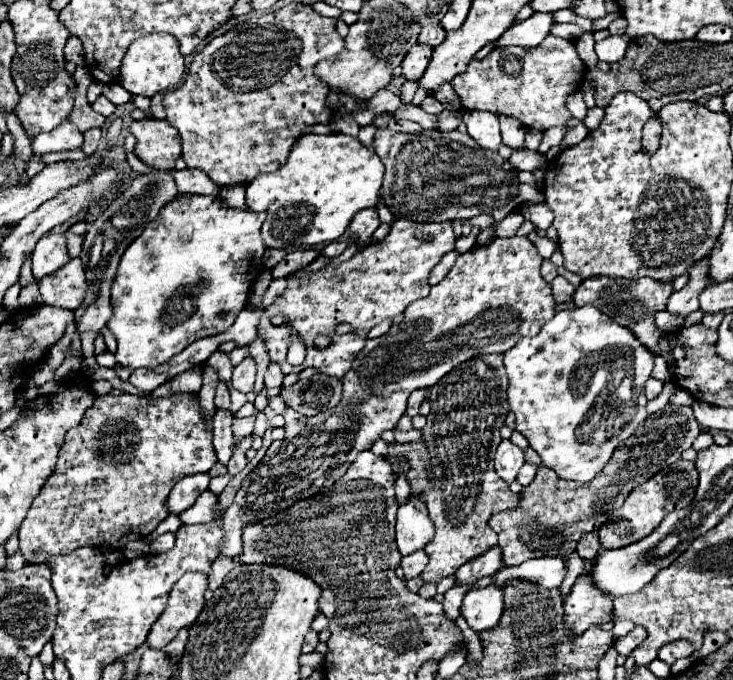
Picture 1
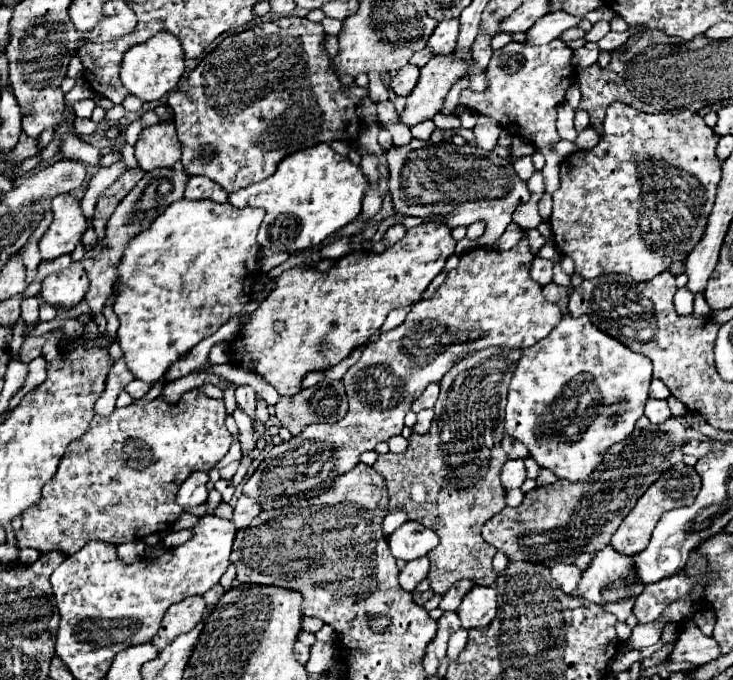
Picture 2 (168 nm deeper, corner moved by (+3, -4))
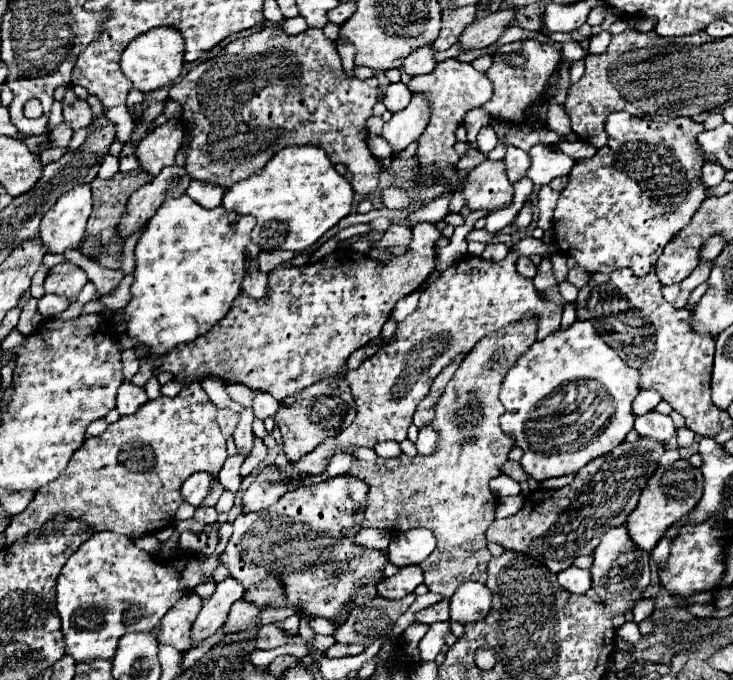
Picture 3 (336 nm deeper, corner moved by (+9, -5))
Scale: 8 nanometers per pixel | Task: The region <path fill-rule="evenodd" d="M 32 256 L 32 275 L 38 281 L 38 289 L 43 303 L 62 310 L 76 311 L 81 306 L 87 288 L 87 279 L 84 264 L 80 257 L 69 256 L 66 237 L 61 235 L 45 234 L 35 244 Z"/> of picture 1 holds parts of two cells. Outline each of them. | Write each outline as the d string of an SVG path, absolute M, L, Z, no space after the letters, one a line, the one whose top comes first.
M45 234L35 244L32 256L32 275L34 279L41 280L61 270L72 257L69 256L66 237L61 235Z
M80 257L69 260L61 270L38 281L43 303L62 310L76 311L87 288L84 264Z

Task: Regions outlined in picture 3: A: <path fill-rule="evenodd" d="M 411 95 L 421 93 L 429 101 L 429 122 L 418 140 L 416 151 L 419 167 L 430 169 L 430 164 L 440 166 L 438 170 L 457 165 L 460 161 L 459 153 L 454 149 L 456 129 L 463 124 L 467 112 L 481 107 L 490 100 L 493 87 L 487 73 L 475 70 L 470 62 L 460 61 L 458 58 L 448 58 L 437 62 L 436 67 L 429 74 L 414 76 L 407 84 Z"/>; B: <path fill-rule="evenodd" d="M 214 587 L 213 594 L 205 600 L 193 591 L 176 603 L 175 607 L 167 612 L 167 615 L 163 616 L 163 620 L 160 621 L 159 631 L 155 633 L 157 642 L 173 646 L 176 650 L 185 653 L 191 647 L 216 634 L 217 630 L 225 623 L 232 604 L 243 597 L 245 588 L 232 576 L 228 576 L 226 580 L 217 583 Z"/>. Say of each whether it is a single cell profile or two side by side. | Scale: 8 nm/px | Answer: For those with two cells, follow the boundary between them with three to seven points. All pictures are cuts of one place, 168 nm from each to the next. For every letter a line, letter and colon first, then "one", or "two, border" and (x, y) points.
A: one
B: two, border (203, 600), (190, 627), (191, 646)

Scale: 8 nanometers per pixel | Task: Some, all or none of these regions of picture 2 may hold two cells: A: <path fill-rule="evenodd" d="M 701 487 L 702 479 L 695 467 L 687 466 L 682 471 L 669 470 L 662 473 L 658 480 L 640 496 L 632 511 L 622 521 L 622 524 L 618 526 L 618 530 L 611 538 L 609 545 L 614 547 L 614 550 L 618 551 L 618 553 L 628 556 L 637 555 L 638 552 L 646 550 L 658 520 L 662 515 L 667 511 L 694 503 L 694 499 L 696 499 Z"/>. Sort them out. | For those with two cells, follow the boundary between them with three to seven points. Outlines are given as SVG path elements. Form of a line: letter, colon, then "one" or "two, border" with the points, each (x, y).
A: one

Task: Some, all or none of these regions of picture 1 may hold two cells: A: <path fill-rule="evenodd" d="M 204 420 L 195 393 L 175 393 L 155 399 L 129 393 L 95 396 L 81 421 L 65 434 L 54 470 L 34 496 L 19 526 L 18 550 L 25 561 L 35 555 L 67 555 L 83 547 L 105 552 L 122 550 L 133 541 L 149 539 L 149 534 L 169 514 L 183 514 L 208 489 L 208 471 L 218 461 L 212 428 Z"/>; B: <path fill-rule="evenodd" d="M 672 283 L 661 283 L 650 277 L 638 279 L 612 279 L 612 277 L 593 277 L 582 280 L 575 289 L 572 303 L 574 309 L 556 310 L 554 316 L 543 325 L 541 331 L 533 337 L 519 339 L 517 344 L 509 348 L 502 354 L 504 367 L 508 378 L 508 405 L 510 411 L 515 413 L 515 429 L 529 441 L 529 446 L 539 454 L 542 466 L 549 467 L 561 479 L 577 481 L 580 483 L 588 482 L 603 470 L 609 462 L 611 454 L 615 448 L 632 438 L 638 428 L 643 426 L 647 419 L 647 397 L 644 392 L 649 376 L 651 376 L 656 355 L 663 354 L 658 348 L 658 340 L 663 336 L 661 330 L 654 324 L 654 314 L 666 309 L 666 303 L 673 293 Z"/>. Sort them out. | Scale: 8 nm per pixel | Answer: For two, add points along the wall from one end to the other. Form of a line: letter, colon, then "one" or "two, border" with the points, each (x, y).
A: two, border (207, 473), (200, 472), (184, 476), (170, 489), (164, 500), (165, 508), (170, 513)
B: two, border (575, 308), (588, 304), (596, 306), (611, 318), (626, 326), (649, 350), (656, 354)

